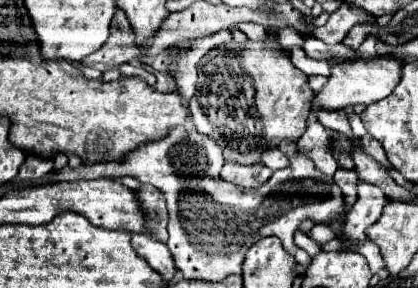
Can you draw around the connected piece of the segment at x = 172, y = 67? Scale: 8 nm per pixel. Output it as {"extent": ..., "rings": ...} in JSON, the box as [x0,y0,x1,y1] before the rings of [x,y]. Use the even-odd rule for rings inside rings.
{"extent":[153,29,233,98],"rings":[[[228,29],[218,31],[213,36],[207,36],[207,38],[199,38],[193,42],[193,46],[183,52],[183,54],[175,54],[175,56],[169,56],[169,54],[161,54],[161,56],[155,56],[153,60],[153,68],[159,70],[159,72],[167,72],[175,78],[177,86],[179,86],[179,94],[183,98],[191,98],[195,94],[195,82],[197,82],[197,64],[199,60],[215,46],[219,44],[225,44],[227,41],[233,39],[232,32]]]}

